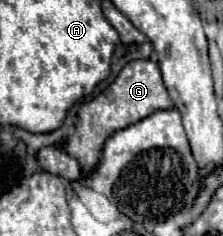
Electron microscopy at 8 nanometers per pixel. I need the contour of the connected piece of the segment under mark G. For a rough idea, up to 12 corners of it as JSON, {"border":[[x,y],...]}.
{"border":[[134,59],[78,109],[66,153],[84,171],[104,141],[172,109],[158,63]]}

